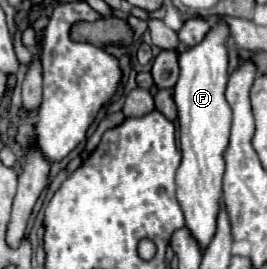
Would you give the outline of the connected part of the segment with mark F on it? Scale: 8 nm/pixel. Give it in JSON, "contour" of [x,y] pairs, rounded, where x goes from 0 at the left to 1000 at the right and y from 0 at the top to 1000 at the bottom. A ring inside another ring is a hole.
{"contour":[[[558,71],[558,115],[573,138],[573,167],[670,190],[663,204],[678,279],[663,316],[648,323],[648,368],[670,413],[670,546],[685,576],[663,628],[663,740],[693,799],[693,836],[708,844],[708,859],[723,859],[723,881],[768,926],[783,911],[783,888],[798,888],[813,844],[828,665],[843,643],[835,569],[858,532],[865,480],[865,398],[843,368],[843,316],[858,286],[858,93],[843,78],[813,78],[768,130],[768,145],[715,182],[663,175],[663,123],[596,71]]]}

